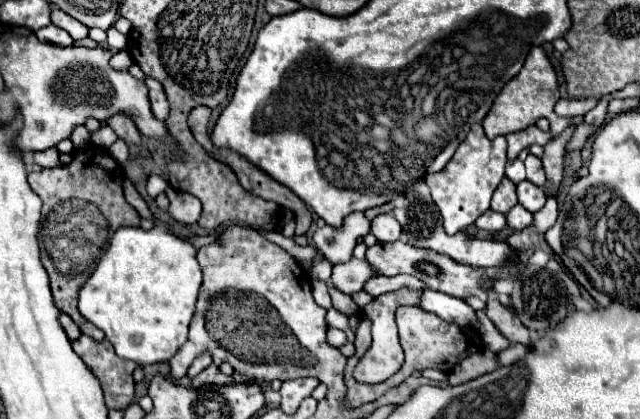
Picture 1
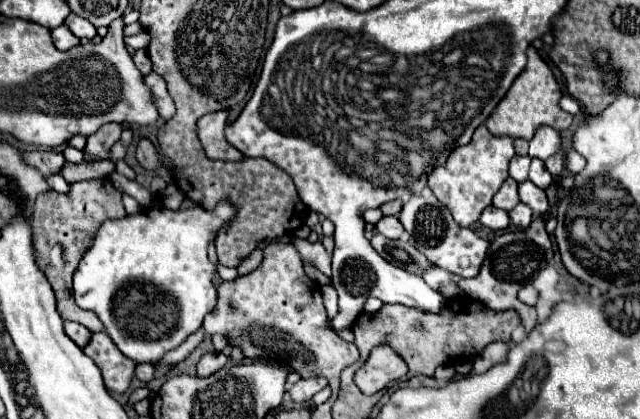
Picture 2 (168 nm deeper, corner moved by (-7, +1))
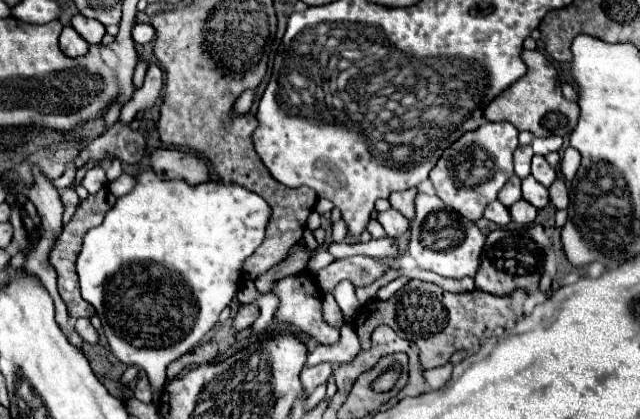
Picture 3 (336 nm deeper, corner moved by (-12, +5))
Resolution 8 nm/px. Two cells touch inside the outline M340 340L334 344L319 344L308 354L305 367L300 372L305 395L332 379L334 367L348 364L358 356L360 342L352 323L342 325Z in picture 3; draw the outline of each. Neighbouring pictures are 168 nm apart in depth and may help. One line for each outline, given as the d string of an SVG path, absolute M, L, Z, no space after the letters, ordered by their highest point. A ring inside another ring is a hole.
M352 323L342 325L339 330L340 340L334 344L319 344L314 351L308 354L305 366L314 366L318 363L329 362L333 367L339 364L348 364L358 356L360 342Z
M329 362L318 363L314 366L305 366L300 372L300 381L302 382L305 395L312 393L316 387L332 379L334 367Z

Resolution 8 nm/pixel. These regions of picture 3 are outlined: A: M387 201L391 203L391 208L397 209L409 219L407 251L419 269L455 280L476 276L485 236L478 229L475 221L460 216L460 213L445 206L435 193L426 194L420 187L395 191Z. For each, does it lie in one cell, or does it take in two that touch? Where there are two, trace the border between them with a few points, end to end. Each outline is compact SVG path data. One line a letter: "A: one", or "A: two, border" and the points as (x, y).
A: two, border (421, 190), (414, 198), (415, 213), (411, 222)

